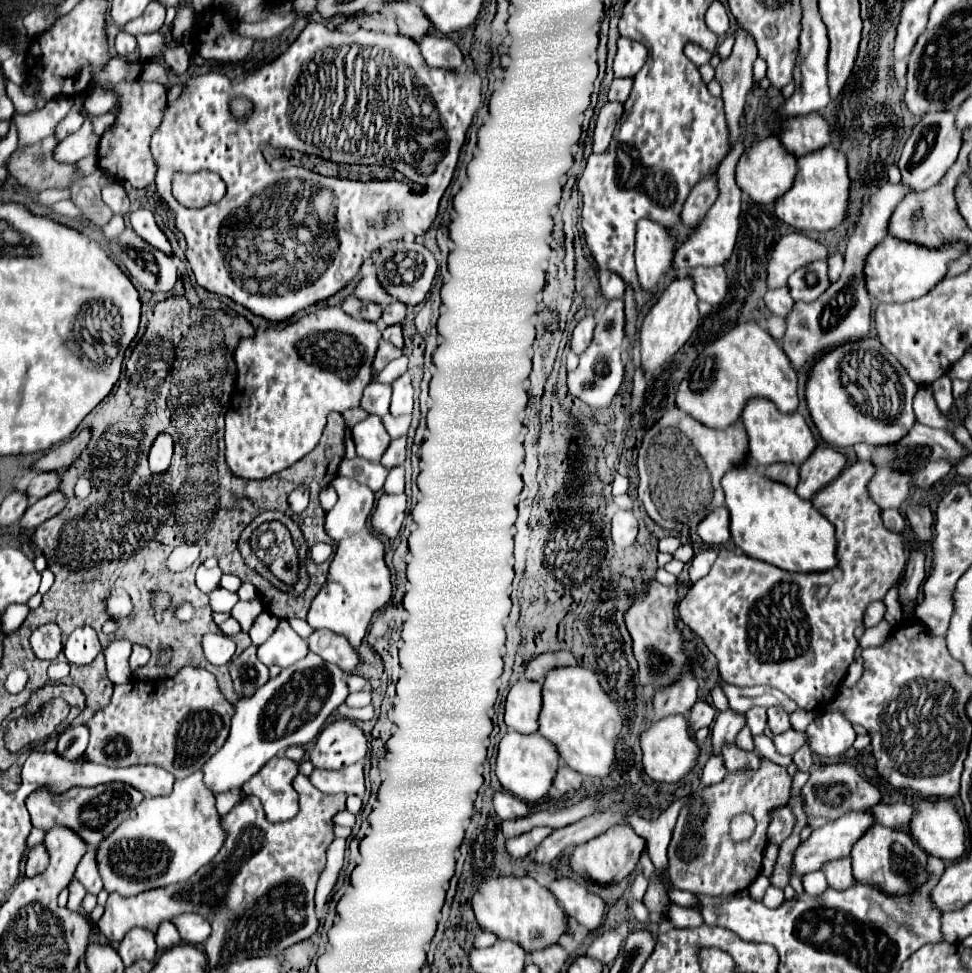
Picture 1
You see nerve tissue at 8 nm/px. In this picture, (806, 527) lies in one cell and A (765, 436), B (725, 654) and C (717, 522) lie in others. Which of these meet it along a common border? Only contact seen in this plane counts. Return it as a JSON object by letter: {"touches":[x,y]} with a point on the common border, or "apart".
{"A":{"touches":[753,464]},"B":{"touches":[799,571]},"C":{"touches":[729,520]}}

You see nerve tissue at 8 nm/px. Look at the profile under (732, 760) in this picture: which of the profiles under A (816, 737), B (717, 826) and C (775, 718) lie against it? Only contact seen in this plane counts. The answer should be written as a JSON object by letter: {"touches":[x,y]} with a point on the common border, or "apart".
{"A":"apart","B":{"touches":[746,769]},"C":"apart"}

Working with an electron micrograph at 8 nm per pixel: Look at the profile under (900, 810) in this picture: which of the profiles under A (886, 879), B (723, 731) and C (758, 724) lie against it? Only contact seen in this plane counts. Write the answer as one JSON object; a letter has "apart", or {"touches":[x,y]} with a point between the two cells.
{"A":{"touches":[890,827]},"B":"apart","C":"apart"}

